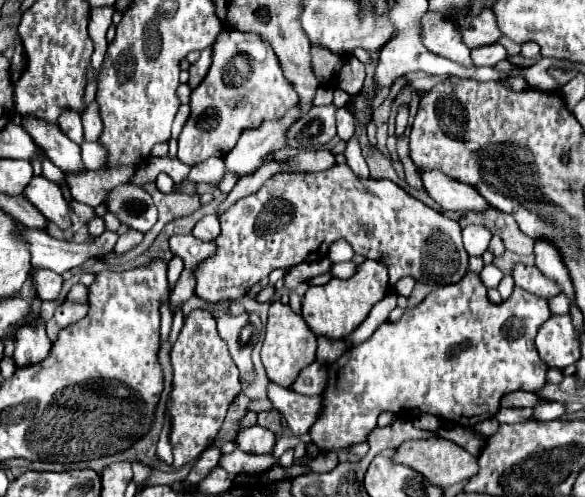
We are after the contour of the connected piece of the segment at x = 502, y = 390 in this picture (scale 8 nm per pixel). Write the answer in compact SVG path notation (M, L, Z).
M466 273L462 281L434 289L418 307L406 309L396 323L382 323L374 335L348 349L344 357L330 365L330 375L336 377L322 393L322 411L310 427L312 443L322 451L338 451L352 443L366 441L366 435L376 427L382 411L390 411L402 419L416 419L422 413L440 417L442 421L472 427L474 423L494 417L500 409L500 399L512 391L536 391L546 383L546 363L540 361L534 337L538 327L550 317L548 301L520 287L514 287L510 299L494 305L486 297L486 287L476 273Z

